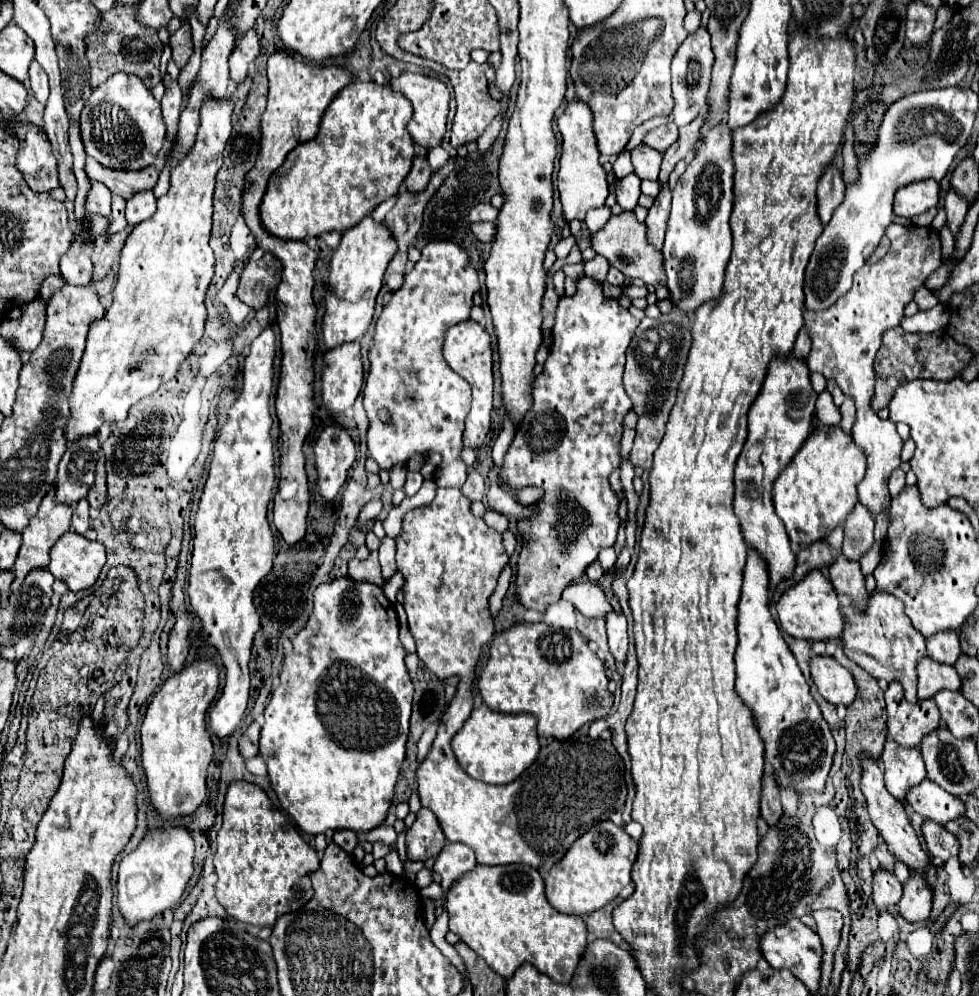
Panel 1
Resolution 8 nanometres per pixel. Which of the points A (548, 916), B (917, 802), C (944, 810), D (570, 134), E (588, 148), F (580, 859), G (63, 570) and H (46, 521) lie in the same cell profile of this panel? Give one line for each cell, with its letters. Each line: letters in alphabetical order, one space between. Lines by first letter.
A
B C
D E
F
G
H

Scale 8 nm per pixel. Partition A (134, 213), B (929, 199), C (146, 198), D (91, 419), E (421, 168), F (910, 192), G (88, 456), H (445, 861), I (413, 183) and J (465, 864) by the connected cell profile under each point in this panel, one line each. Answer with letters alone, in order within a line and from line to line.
A C
B F
D
E I
G
H J

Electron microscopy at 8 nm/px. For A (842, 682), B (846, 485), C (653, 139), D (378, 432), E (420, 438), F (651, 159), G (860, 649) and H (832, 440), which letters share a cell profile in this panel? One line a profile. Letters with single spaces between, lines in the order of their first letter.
A
B H
C
D E
F
G

